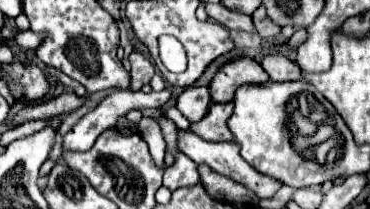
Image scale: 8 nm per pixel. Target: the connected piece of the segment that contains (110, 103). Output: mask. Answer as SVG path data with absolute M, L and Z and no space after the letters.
M165 88L161 92L113 92L99 102L97 108L87 112L63 138L63 150L85 152L89 150L99 134L109 126L117 124L119 116L125 116L129 110L137 108L161 108L169 102L171 92Z

